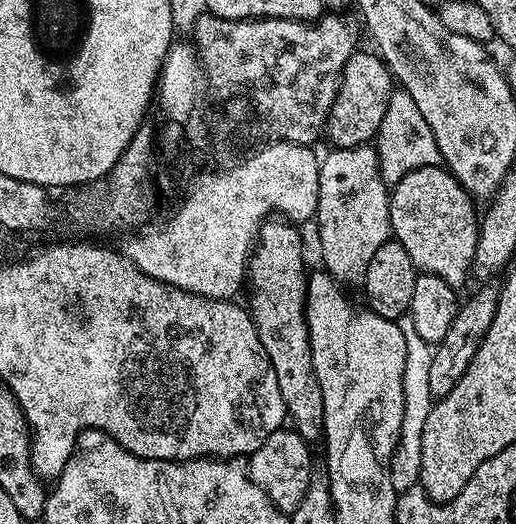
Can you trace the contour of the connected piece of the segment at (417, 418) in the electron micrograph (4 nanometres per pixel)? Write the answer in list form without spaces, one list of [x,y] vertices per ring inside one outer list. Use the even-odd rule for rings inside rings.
[[[408,313],[399,317],[397,323],[401,329],[401,334],[404,335],[406,345],[405,379],[402,381],[405,389],[405,417],[402,420],[402,431],[398,439],[398,445],[394,448],[393,457],[390,460],[390,478],[392,479],[393,489],[402,492],[410,490],[411,487],[419,484],[424,424],[431,413],[434,398],[428,382],[432,357],[431,346],[429,342],[424,341],[417,334],[416,327],[413,326]]]

